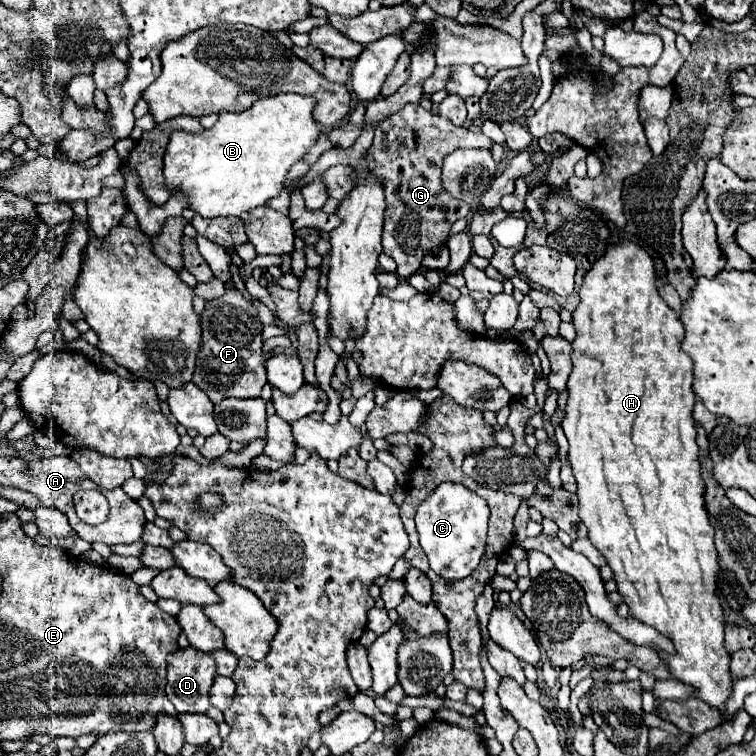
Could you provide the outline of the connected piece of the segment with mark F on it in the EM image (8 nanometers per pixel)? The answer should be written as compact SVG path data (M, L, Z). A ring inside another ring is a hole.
M225 290L221 298L209 300L203 314L203 348L197 354L197 370L193 382L211 398L213 404L219 404L225 398L255 398L261 394L265 378L265 354L261 350L261 330L263 324L257 318L257 310L243 298L239 290Z

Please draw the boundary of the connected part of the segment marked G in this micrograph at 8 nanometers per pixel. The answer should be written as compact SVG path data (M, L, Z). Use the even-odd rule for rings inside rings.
M407 104L399 112L385 118L375 128L375 140L371 144L371 154L375 164L375 174L385 182L385 224L383 224L383 252L391 256L397 264L397 276L409 278L419 272L421 258L429 250L439 250L449 240L449 228L455 220L467 218L469 204L451 198L439 182L439 170L443 158L457 148L487 148L491 150L491 140L483 134L475 134L463 126L451 124L447 118L425 110L421 104ZM391 132L399 132L405 148L401 152L391 152Z

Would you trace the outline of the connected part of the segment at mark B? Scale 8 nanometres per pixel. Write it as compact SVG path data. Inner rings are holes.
M277 94L259 98L253 106L241 114L219 114L219 120L213 128L203 130L201 134L173 132L171 142L165 152L165 180L167 186L189 196L189 208L199 212L205 218L215 216L243 216L255 206L263 206L269 198L279 196L289 168L303 160L311 146L321 134L319 124L313 118L315 98L299 94Z

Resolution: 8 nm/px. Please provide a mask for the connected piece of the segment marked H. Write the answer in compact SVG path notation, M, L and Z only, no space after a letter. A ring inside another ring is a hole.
M621 240L615 244L609 244L603 258L599 258L591 270L585 274L581 290L579 290L579 304L573 312L573 326L577 330L577 338L573 340L573 372L567 382L569 390L569 400L565 408L565 418L563 418L563 430L569 440L569 462L577 480L577 496L579 496L579 518L589 530L589 540L593 546L607 558L615 580L619 584L619 592L623 594L625 602L631 608L631 616L641 620L643 624L653 626L659 630L663 636L667 636L673 644L677 654L667 656L661 654L661 658L669 664L673 678L691 684L697 688L695 698L705 700L707 704L723 710L725 700L731 696L731 676L729 676L729 654L723 648L723 608L717 596L717 572L719 572L719 556L713 546L713 528L709 524L709 516L705 512L705 502L703 502L703 492L705 484L699 474L699 454L697 454L697 430L695 430L695 420L693 420L693 404L695 404L695 392L691 390L693 386L693 366L691 358L681 350L683 342L683 324L679 322L679 316L675 310L667 306L667 302L659 296L657 290L657 274L655 274L655 264L653 258L635 242Z

